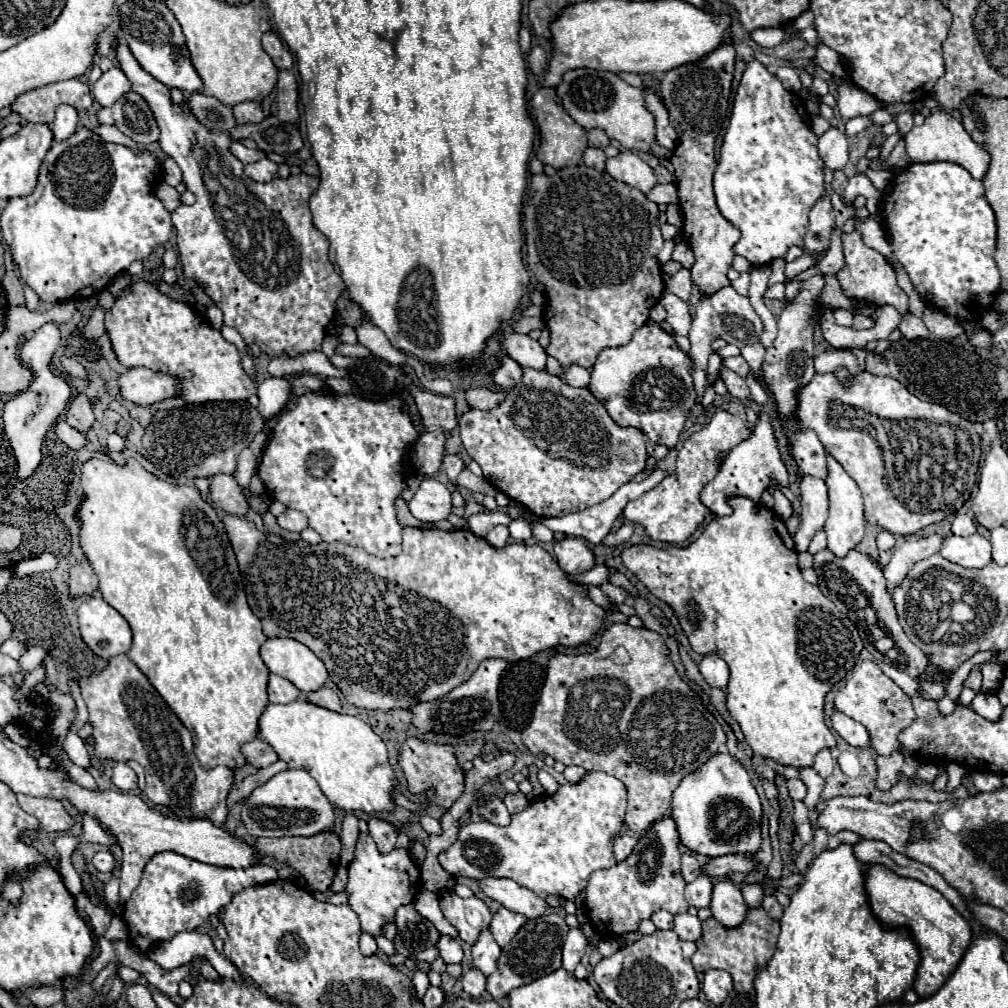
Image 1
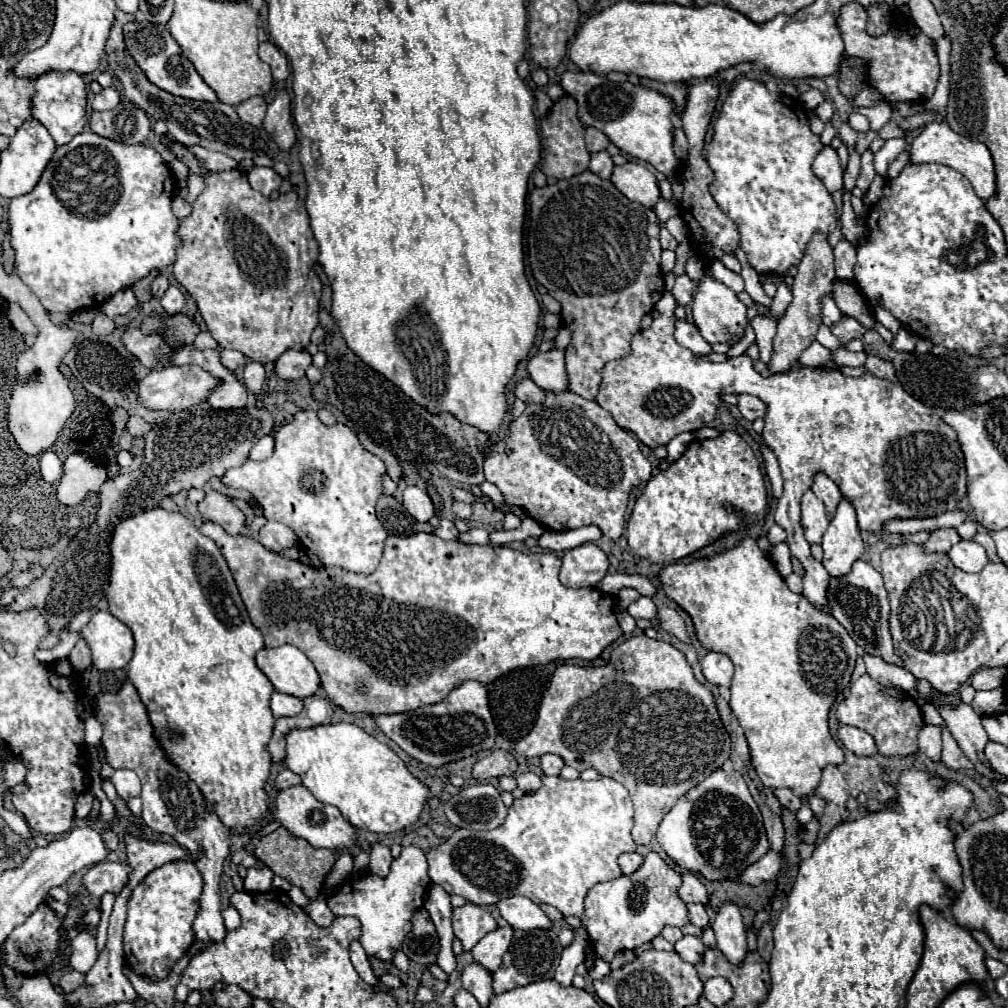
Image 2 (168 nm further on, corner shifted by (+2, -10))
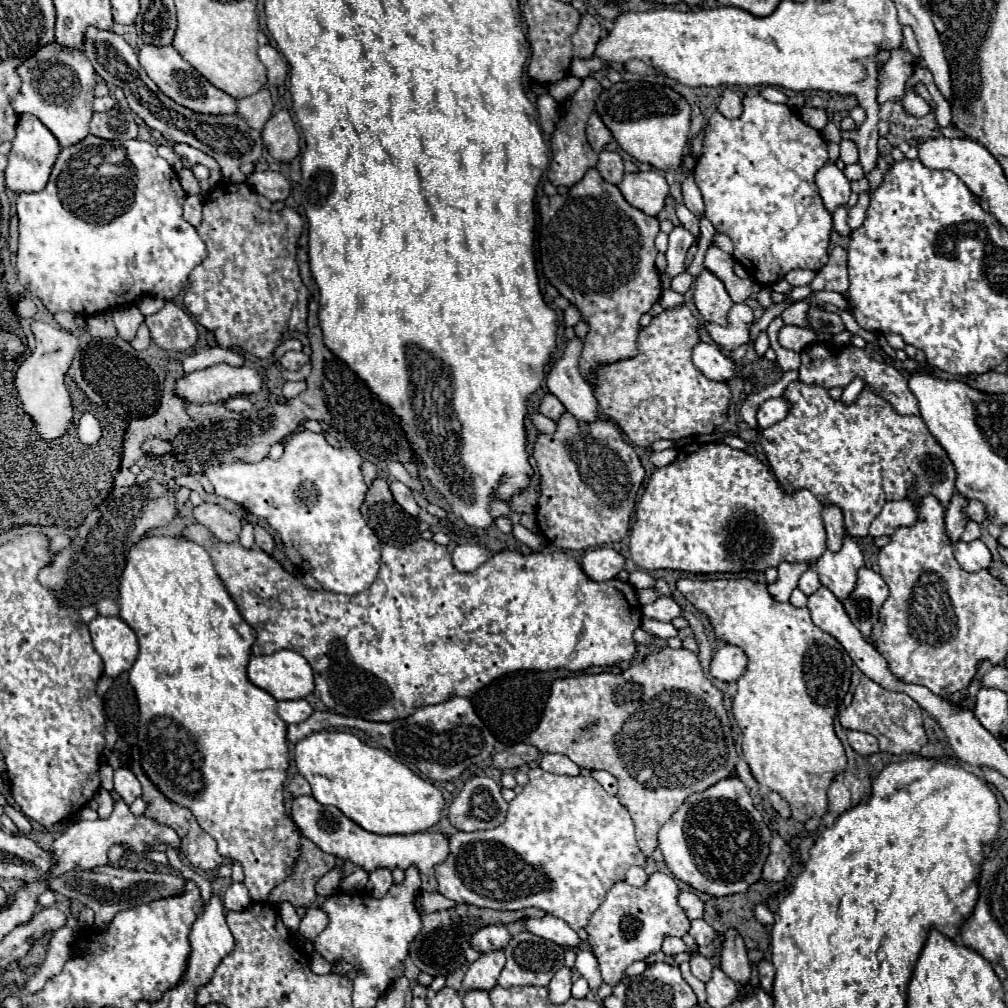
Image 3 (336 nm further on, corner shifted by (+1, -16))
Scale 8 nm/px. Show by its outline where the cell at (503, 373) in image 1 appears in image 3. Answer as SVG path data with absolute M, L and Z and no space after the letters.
M544 394L542 400L540 400L538 410L540 410L546 418L556 420L556 418L560 418L560 414L564 414L566 408L562 406L562 402L560 402L556 396L552 396L552 394Z

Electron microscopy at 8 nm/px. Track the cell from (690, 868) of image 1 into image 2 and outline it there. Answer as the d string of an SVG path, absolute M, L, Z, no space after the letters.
M683 874L683 884L679 888L679 896L685 904L707 904L709 896L705 886L701 884L701 880L695 874Z

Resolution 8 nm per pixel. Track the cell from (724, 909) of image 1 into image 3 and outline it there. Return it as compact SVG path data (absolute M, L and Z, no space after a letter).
M734 928L724 934L724 942L720 950L720 968L736 984L744 986L750 980L750 960L746 954L746 946L740 932Z

